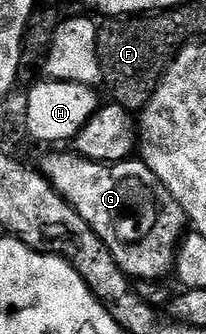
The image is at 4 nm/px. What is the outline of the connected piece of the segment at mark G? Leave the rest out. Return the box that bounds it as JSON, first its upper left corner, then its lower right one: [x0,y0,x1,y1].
[39,150,187,280]

